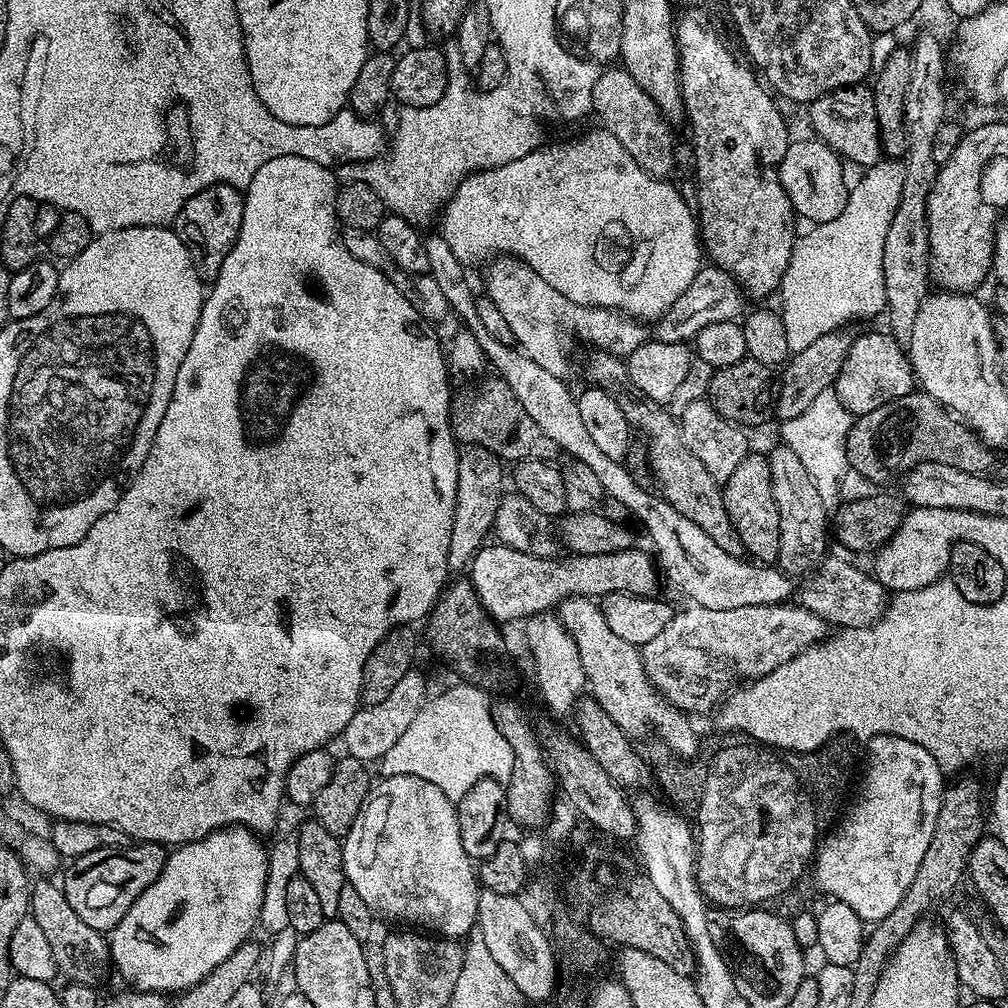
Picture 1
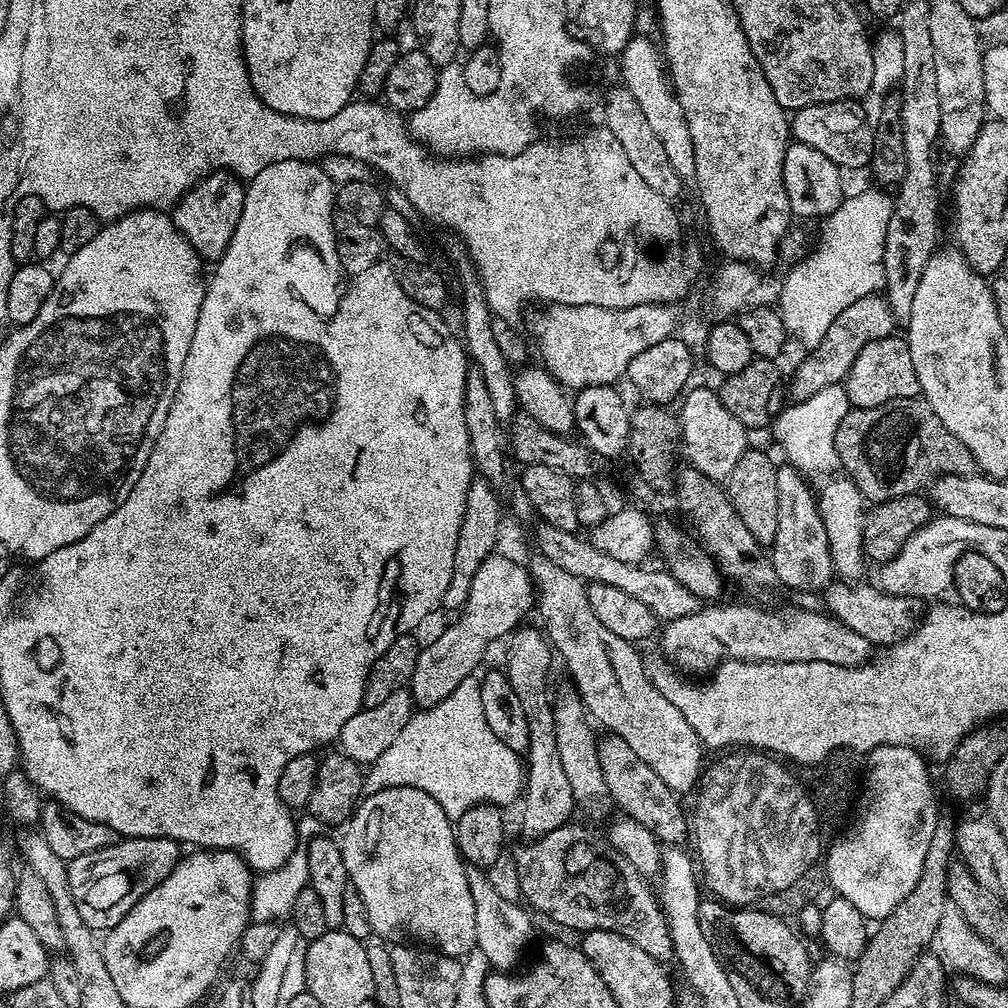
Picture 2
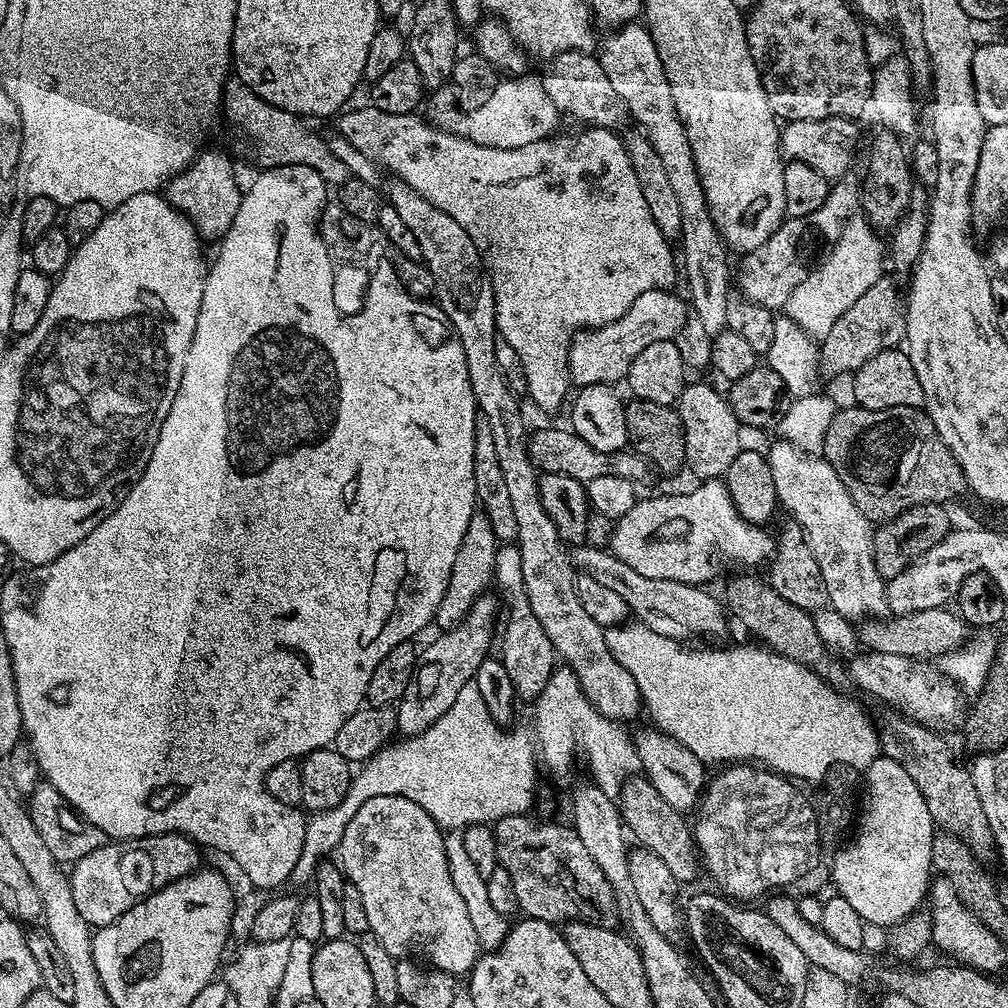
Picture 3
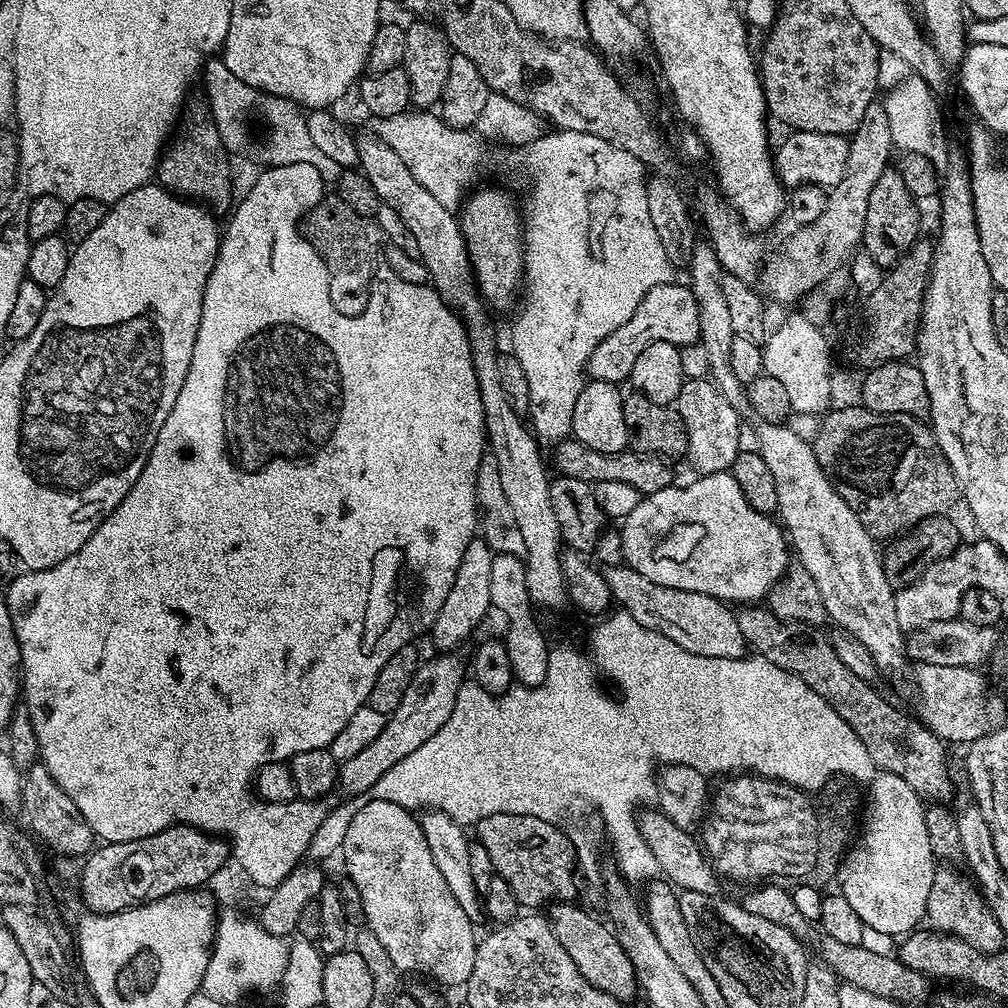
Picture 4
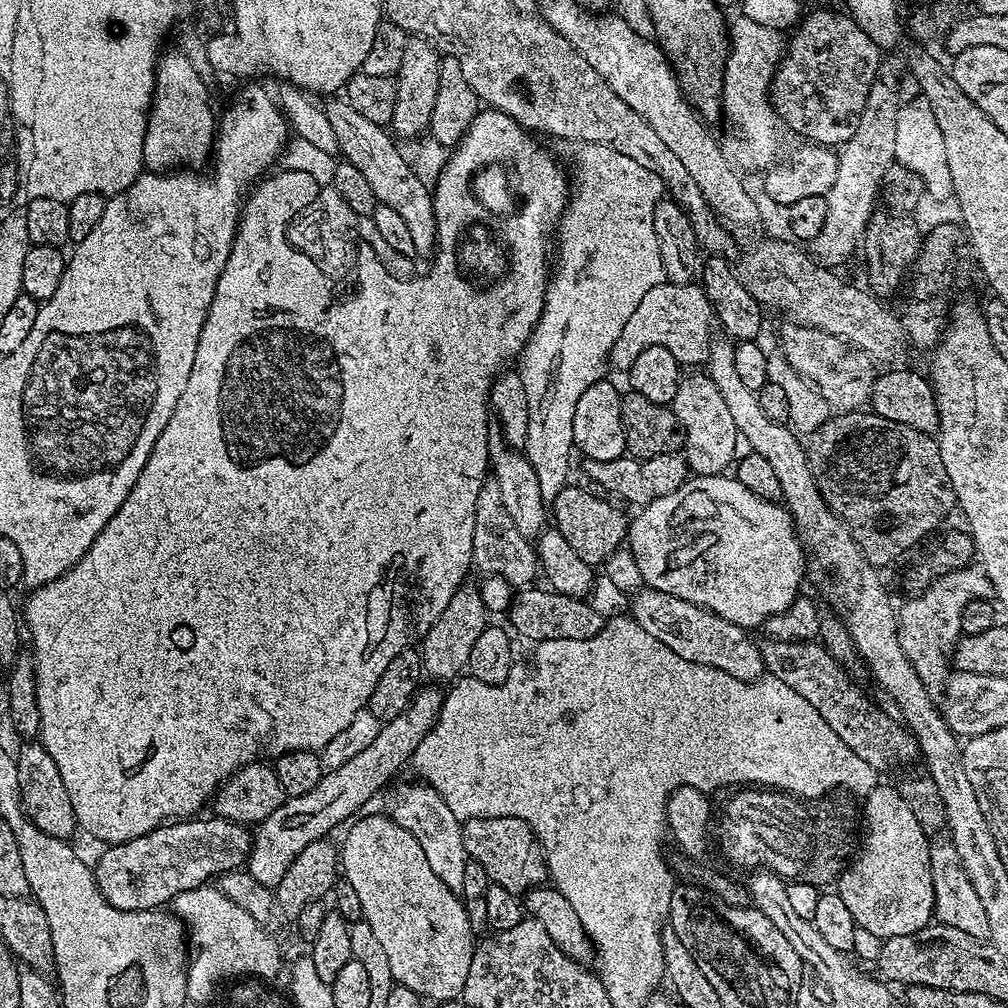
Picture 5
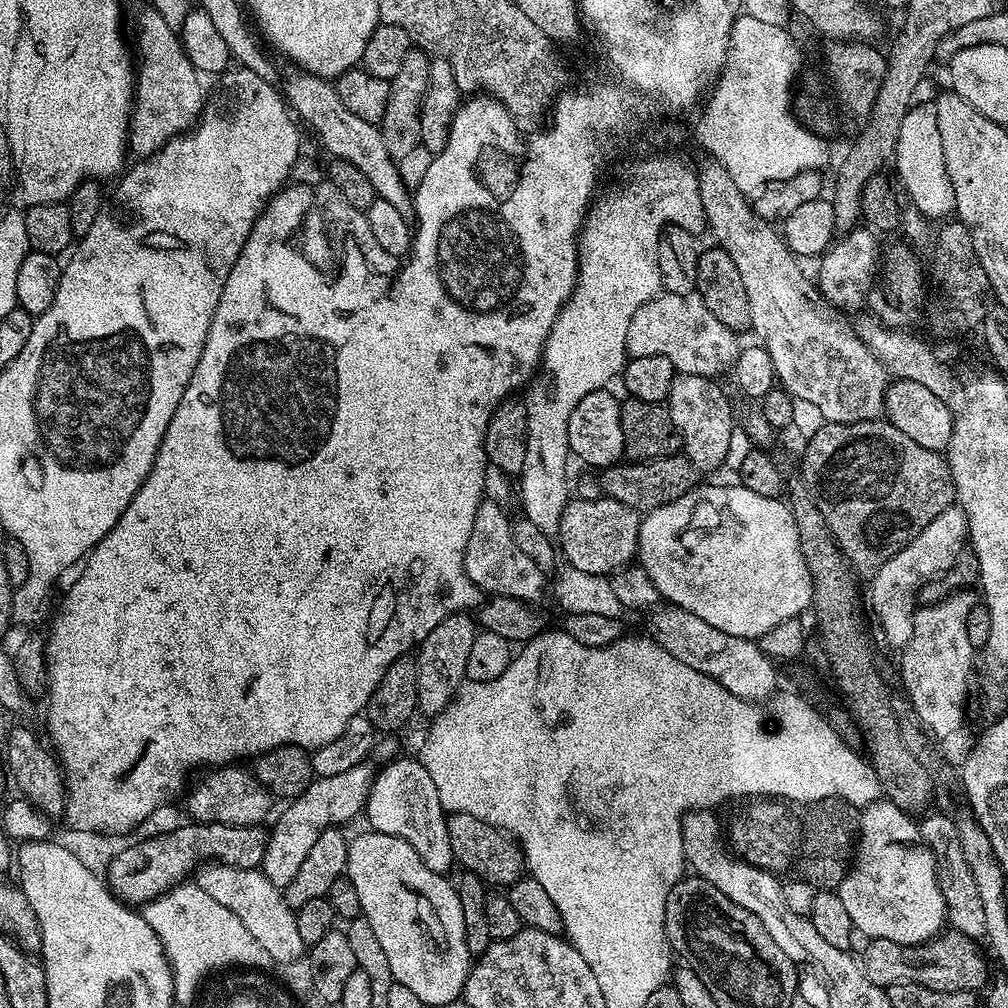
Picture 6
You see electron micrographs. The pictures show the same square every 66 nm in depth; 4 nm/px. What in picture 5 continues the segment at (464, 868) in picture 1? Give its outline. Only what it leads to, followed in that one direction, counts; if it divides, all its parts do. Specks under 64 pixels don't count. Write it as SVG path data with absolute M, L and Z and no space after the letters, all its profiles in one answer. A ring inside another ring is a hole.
M388 814L363 816L345 834L344 845L339 845L340 872L343 879L354 886L362 902L363 920L370 926L370 930L374 930L378 942L382 942L382 947L386 949L393 981L416 991L428 1002L456 1000L466 985L474 949L474 933L463 900L448 889L446 882L442 882L434 870L430 870L430 862L426 862L426 854L422 854L422 846L418 846L418 838L414 838L410 830L398 826L398 822Z

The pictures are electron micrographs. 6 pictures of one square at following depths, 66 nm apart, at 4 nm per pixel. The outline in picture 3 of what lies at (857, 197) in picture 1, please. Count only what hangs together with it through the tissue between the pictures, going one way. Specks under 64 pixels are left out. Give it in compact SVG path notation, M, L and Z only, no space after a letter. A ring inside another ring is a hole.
M857 214L844 224L843 232L833 241L832 250L824 262L808 272L806 278L790 294L785 315L795 321L815 340L824 339L830 327L838 320L884 274L882 260L886 252L877 237L877 231L869 224L867 217Z

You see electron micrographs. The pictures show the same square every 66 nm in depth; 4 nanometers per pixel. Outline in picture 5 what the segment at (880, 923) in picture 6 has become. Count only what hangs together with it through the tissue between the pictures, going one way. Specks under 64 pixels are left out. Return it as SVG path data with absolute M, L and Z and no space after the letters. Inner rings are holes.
M877 786L867 793L865 804L862 804L862 815L868 819L868 844L864 844L864 856L860 856L860 864L844 876L844 885L838 889L842 902L850 906L850 914L854 914L857 929L869 932L872 936L887 938L898 934L914 934L914 930L922 930L933 919L934 886L930 882L930 854L928 853L929 837L925 836L922 826L918 826L918 818L914 818L914 810L902 798L899 787L883 788Z

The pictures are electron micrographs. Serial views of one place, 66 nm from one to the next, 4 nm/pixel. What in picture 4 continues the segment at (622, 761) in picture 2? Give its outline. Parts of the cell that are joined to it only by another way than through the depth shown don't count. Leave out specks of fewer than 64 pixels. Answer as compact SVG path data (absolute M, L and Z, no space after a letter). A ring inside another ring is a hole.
M644 810L639 813L640 833L646 846L650 846L650 854L654 854L654 862L659 875L680 892L697 892L711 896L721 895L721 877L712 867L712 862L708 859L701 841L697 837L695 840L691 831L674 826L674 822L670 822L670 818L666 818L664 812L648 811L652 810Z

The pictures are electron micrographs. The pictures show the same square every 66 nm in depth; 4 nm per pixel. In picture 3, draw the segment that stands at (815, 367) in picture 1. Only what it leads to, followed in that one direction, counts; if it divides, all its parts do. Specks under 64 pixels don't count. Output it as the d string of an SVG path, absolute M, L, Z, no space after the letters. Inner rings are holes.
M888 274L881 276L836 322L830 332L819 341L819 371L825 376L840 376L843 372L855 374L874 354L887 348L900 348L906 334L905 297L896 289Z

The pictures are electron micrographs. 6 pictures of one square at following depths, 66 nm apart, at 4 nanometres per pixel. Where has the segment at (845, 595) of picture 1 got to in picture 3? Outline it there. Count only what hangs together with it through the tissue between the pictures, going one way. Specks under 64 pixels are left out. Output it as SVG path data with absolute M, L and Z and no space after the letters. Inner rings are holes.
M947 607L931 608L921 612L911 612L905 616L893 615L891 618L880 618L875 622L864 622L859 625L859 639L871 651L911 656L913 658L938 658L947 652L953 652L965 643L966 625L955 611L948 612Z

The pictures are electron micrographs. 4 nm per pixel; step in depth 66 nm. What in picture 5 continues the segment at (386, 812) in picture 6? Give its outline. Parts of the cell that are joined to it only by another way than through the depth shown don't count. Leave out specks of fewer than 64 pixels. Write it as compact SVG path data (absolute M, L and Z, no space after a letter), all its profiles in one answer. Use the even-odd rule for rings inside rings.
M415 783L401 786L400 801L390 809L390 815L398 822L398 826L410 830L410 834L418 838L418 846L422 846L422 854L426 854L430 870L434 870L434 874L446 882L451 892L458 894L462 890L469 861L466 846L462 846L462 822L429 784Z

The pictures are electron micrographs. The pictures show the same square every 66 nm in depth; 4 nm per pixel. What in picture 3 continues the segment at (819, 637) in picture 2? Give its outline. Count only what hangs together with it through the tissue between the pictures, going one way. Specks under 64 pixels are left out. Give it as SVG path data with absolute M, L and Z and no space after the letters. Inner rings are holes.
M871 650L861 651L846 664L846 672L853 676L866 691L894 704L903 715L917 720L928 728L943 729L943 724L952 724L961 719L965 711L961 689L955 681L948 679L937 667L921 662L911 656L886 654ZM961 696L961 697L960 697ZM964 708L964 709L963 709ZM961 711L961 712L960 712Z

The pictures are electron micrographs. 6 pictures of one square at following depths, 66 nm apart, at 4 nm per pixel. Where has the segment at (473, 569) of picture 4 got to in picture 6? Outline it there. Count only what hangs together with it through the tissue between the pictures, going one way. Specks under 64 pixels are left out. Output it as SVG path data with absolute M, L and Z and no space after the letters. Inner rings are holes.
M456 612L445 616L424 640L419 641L415 653L416 669L418 670L418 708L428 718L435 718L451 704L456 691L464 683L467 674L467 658L478 633L478 624L464 612Z

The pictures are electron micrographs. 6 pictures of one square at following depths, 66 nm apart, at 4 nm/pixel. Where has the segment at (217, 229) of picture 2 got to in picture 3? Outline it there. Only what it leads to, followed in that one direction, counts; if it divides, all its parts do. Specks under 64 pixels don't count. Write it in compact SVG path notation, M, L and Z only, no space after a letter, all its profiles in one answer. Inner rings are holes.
M201 151L192 165L171 177L166 185L166 198L205 241L222 238L226 230L230 230L230 222L234 222L234 214L238 214L241 195L242 184L236 181L236 168L224 152Z

